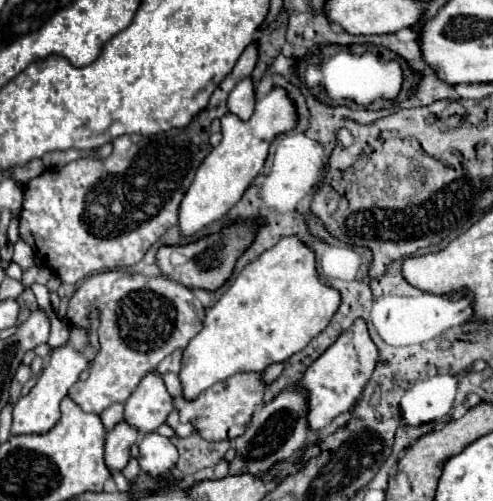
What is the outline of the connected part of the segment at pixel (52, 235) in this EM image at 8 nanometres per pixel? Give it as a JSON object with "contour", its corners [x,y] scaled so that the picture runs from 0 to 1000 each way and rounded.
{"contour":[[[507,88],[487,120],[479,124],[475,140],[450,160],[450,168],[434,180],[422,212],[373,255],[353,255],[325,271],[284,271],[260,267],[239,271],[231,279],[231,303],[203,319],[187,323],[187,315],[162,315],[122,335],[93,335],[81,351],[65,355],[49,371],[49,407],[41,423],[41,475],[69,499],[73,519],[85,531],[97,531],[130,567],[154,567],[158,559],[195,547],[211,535],[247,535],[280,527],[300,495],[320,483],[341,455],[361,447],[361,403],[369,387],[385,375],[410,315],[430,299],[422,283],[426,248],[434,236],[450,236],[458,220],[458,196],[471,176],[499,152],[511,148],[519,132],[519,88]]]}

